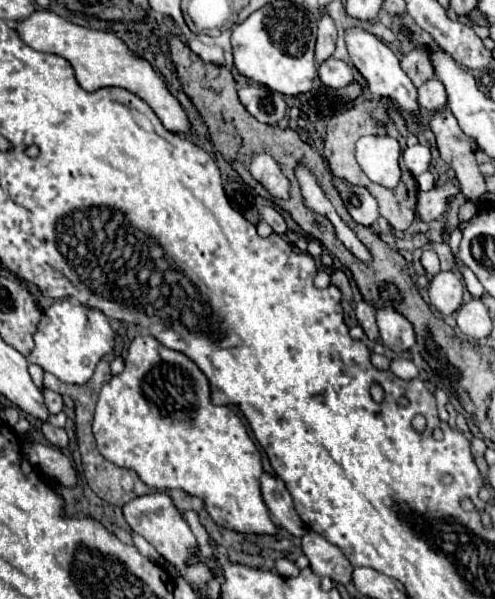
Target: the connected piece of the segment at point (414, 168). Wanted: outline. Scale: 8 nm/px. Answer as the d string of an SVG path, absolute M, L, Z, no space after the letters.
M420 143L414 145L414 147L406 147L402 157L404 157L404 165L408 167L408 171L414 177L424 173L430 165L430 149L426 145L420 145Z

